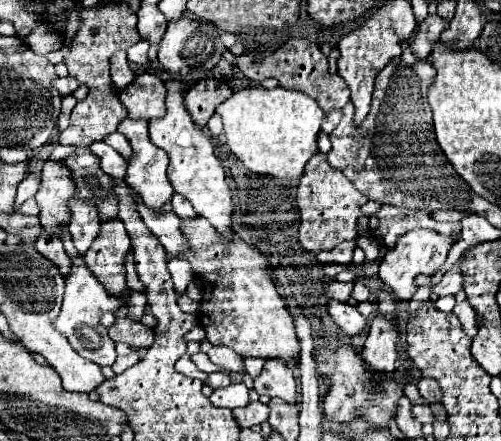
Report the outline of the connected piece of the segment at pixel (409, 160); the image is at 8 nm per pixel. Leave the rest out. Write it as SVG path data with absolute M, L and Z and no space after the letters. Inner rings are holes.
M405 40L401 44L403 54L393 58L375 78L373 102L371 110L361 126L353 124L353 104L347 102L341 112L343 118L339 126L329 134L333 144L331 152L327 154L327 162L341 170L353 186L363 192L369 200L379 204L391 204L409 210L435 210L443 204L439 202L425 202L415 194L405 194L405 180L411 180L413 168L419 162L425 162L425 148L421 142L421 150L417 150L415 136L435 136L433 126L421 128L421 118L431 118L431 108L427 104L427 86L433 78L433 66L427 60L419 60L411 52L411 42ZM369 128L369 132L367 132ZM417 158L417 162L415 162Z

